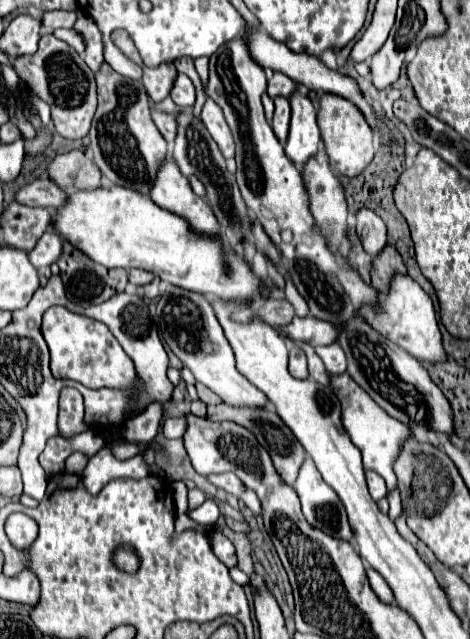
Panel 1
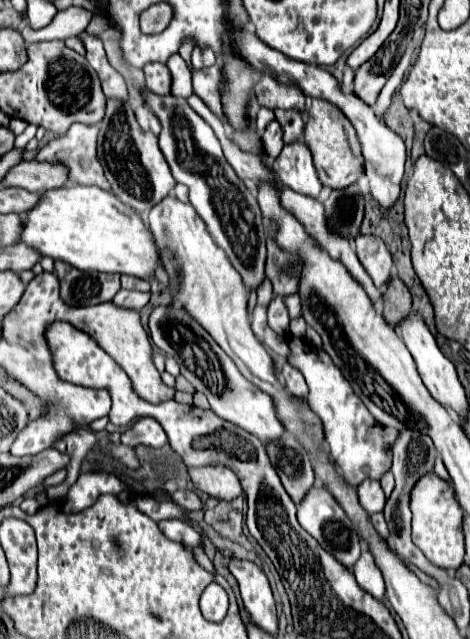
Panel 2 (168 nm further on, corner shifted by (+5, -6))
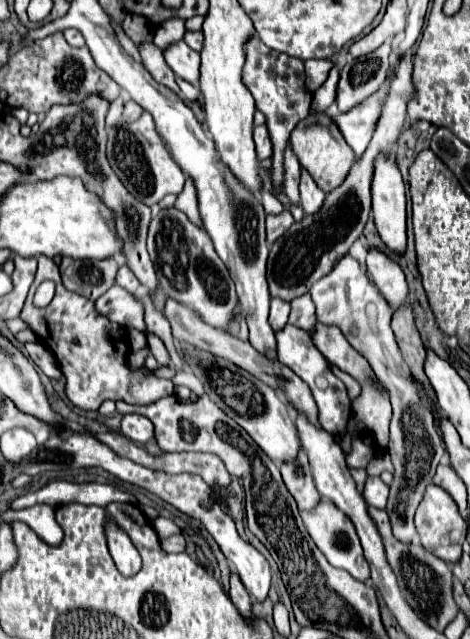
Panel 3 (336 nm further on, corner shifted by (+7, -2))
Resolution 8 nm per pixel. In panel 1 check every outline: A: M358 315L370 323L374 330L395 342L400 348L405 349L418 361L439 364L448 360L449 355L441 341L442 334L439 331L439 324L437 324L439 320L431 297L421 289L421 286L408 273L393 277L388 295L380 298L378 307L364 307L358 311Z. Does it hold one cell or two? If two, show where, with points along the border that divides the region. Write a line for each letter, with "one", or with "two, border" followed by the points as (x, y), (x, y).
A: one

